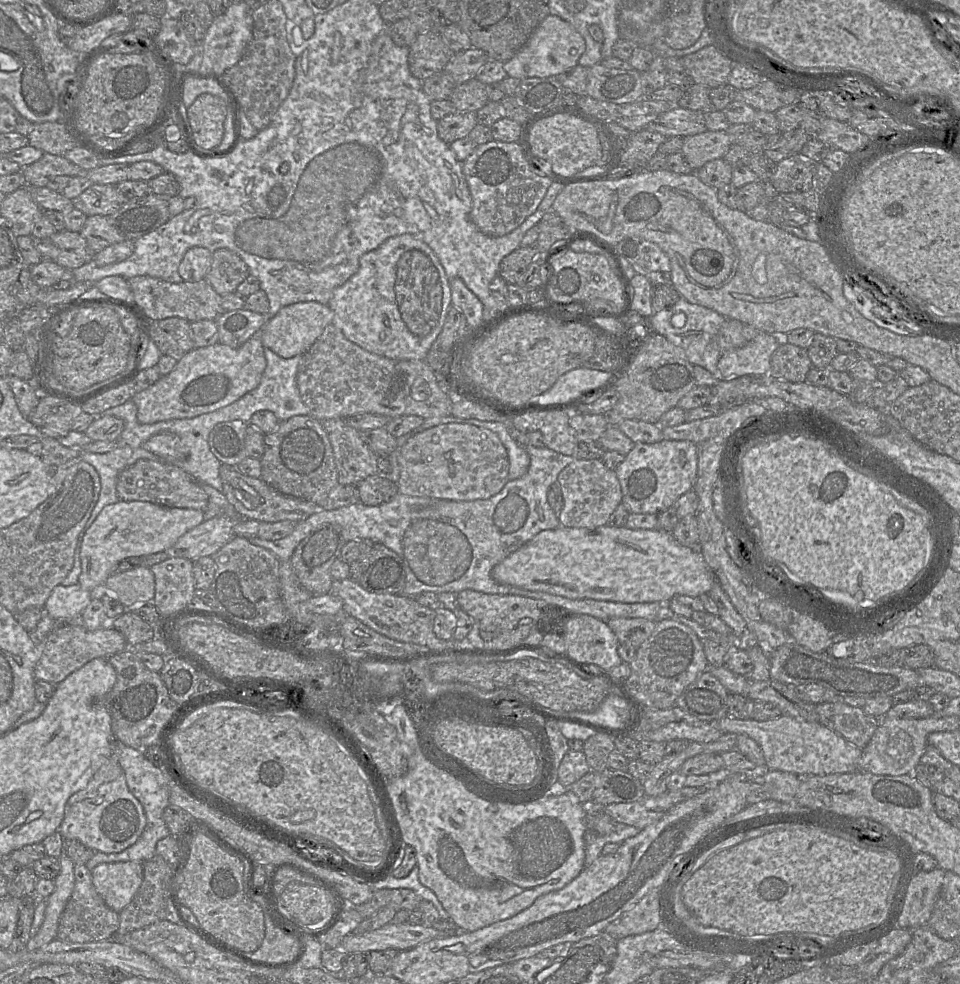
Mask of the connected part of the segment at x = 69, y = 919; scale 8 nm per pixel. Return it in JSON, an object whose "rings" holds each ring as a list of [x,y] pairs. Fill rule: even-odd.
{"rings":[[[75,865],[75,885],[58,923],[57,939],[85,943],[106,940],[117,934],[119,913],[109,908],[92,883],[91,871],[86,865]]]}

